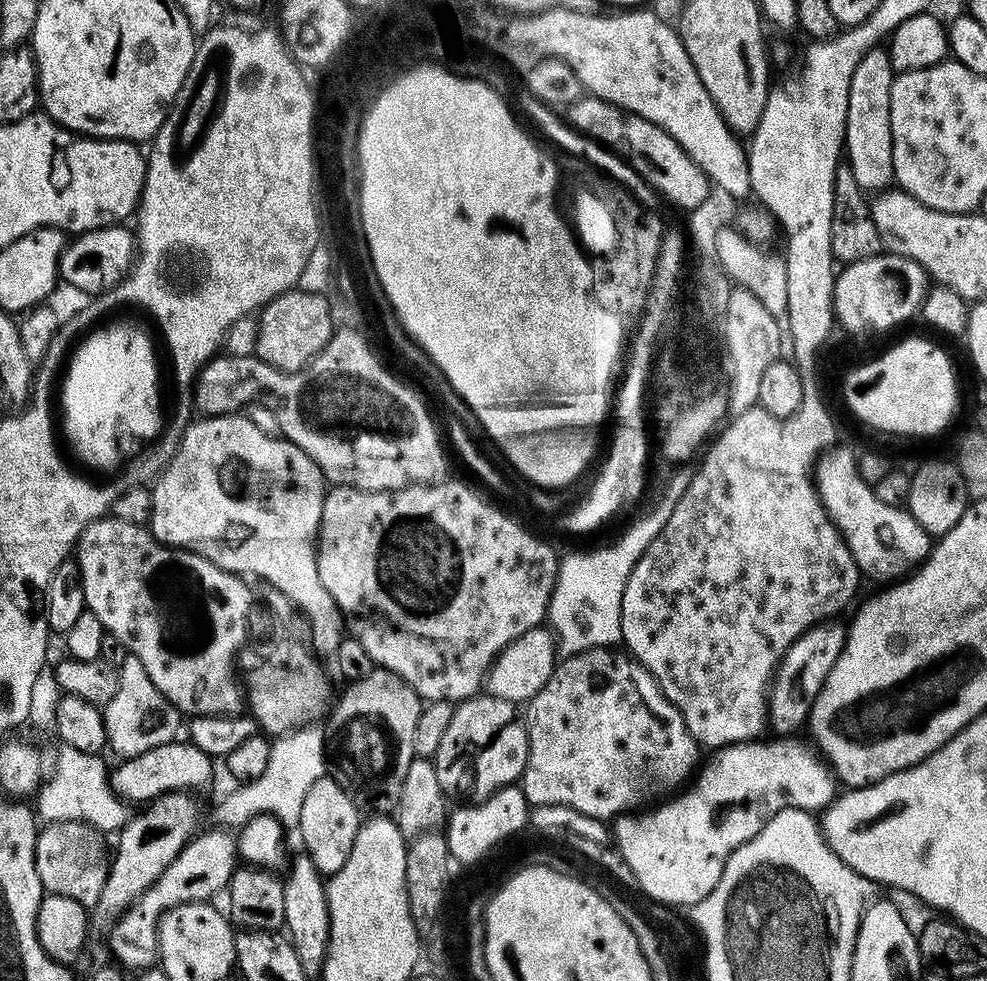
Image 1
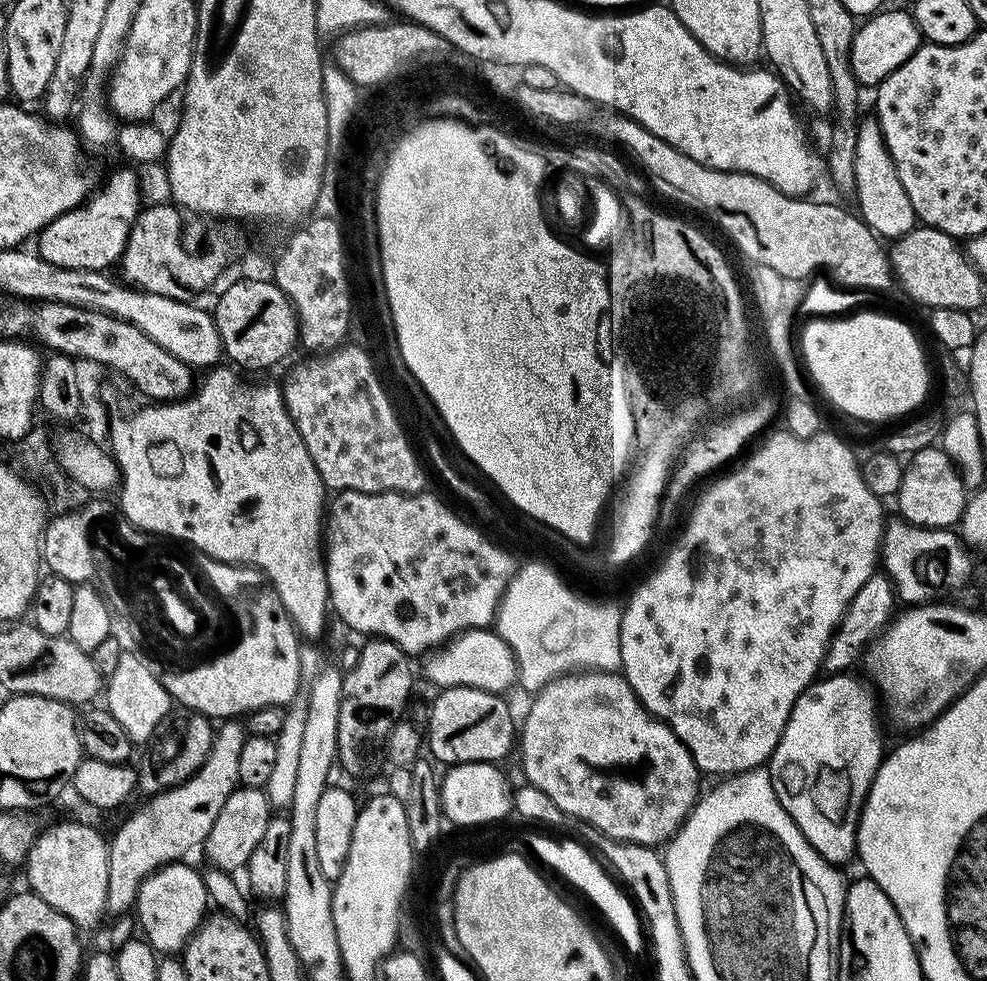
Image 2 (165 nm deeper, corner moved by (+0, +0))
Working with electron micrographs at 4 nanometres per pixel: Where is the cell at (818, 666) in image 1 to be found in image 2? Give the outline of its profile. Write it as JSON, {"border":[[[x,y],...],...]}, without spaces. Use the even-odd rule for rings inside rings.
{"border":[[[873,574],[870,578],[866,578],[862,590],[854,594],[846,614],[840,619],[840,625],[830,638],[824,655],[823,671],[828,674],[844,674],[855,669],[852,667],[861,663],[868,645],[892,623],[894,613],[897,611],[896,604],[898,605],[896,588],[887,574]]]}

